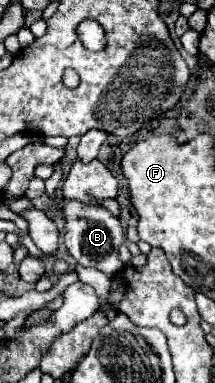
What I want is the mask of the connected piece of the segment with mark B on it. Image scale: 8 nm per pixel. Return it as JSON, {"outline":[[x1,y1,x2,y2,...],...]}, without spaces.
{"outline":[[62,164,54,166,54,174,46,180,46,194,50,198,58,198,58,208,64,216,64,240,66,240,66,248,68,252,76,258,78,264,82,266,92,266,102,270,106,276,114,276,116,272,120,272,122,262,118,260,118,248,124,242,124,230,120,226,120,220,110,214,106,208,96,206,96,204,84,204,84,202,72,202,66,200,62,194,58,194,58,186,62,180]]}

